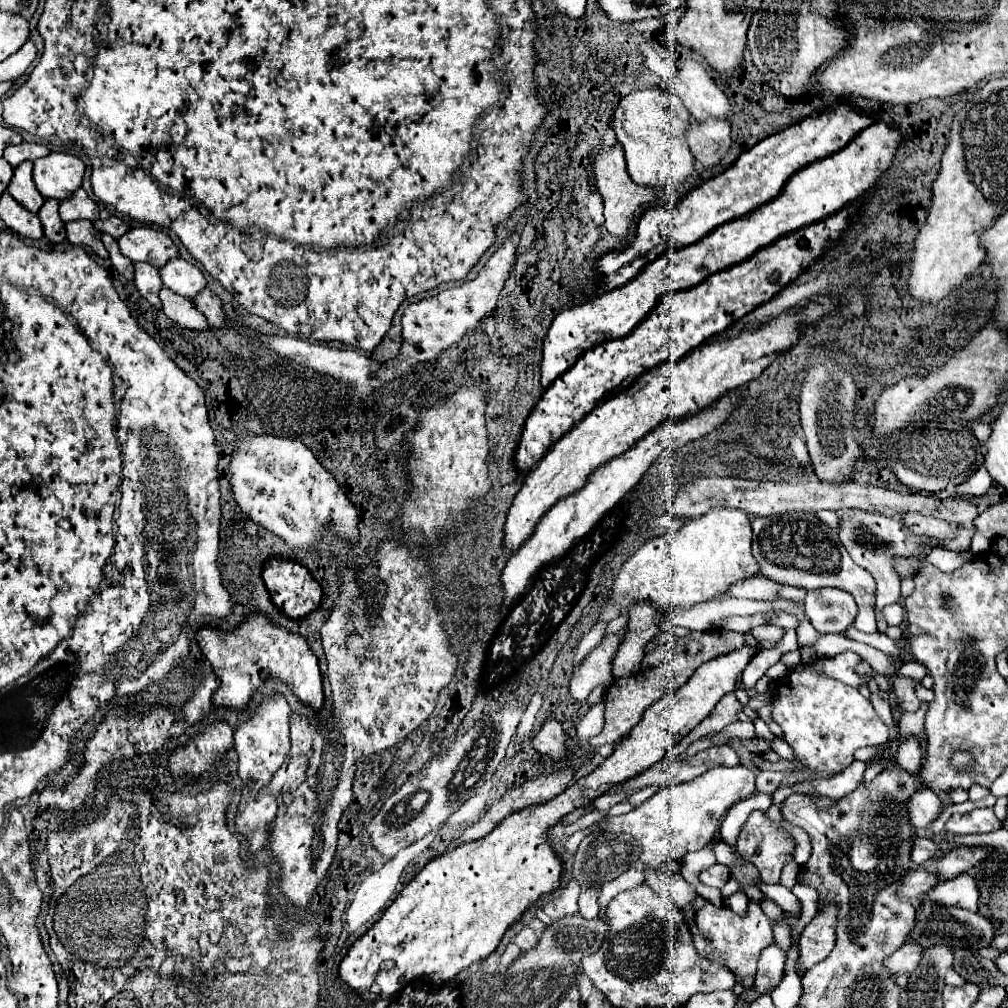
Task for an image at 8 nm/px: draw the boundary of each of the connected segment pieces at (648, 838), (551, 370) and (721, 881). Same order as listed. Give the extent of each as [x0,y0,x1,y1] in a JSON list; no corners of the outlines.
[[600,763,756,867],[542,123,904,389],[700,865,730,889]]

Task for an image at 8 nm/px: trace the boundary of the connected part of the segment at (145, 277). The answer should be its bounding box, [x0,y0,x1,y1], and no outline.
[134,263,162,309]

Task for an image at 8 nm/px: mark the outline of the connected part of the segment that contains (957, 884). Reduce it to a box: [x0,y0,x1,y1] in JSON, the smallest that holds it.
[922,873,978,911]

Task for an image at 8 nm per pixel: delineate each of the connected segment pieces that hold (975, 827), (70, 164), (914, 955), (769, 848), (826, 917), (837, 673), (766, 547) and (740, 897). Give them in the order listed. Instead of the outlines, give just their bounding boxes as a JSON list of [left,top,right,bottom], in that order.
[[946,809,998,833],[34,153,84,199],[886,939,922,973],[734,811,794,883],[796,905,836,973],[814,651,870,687],[752,513,877,633],[724,891,748,915]]

